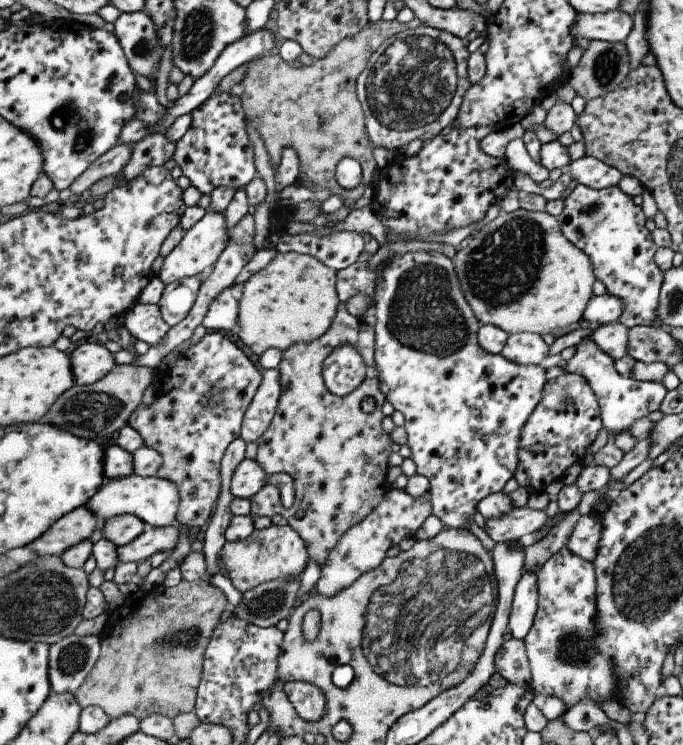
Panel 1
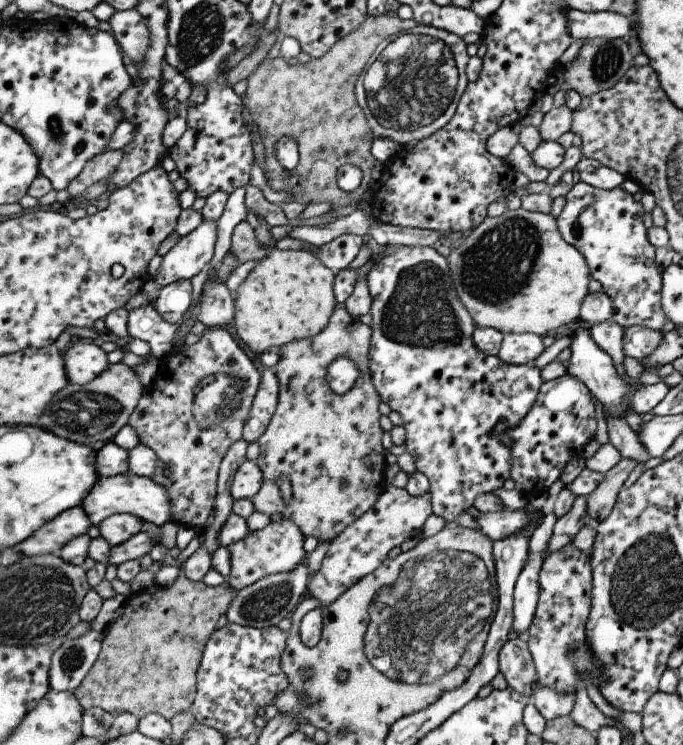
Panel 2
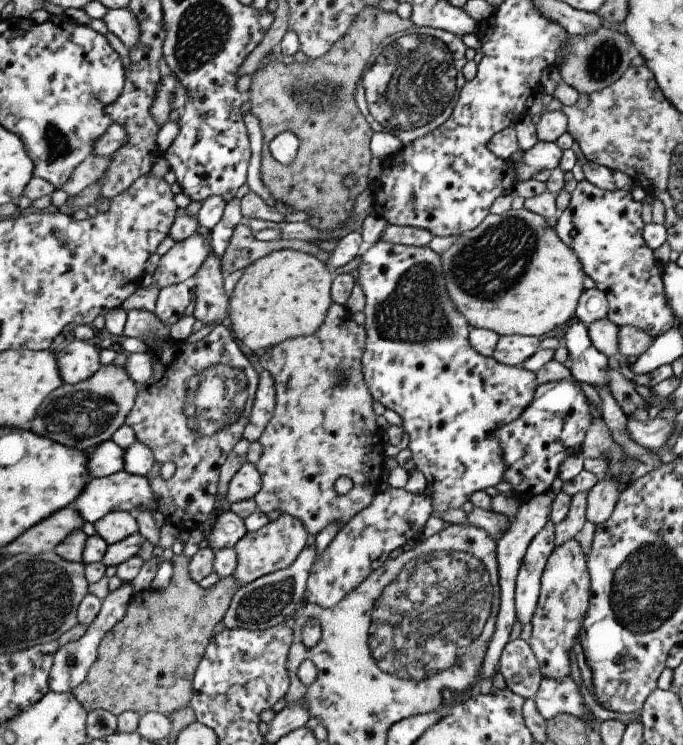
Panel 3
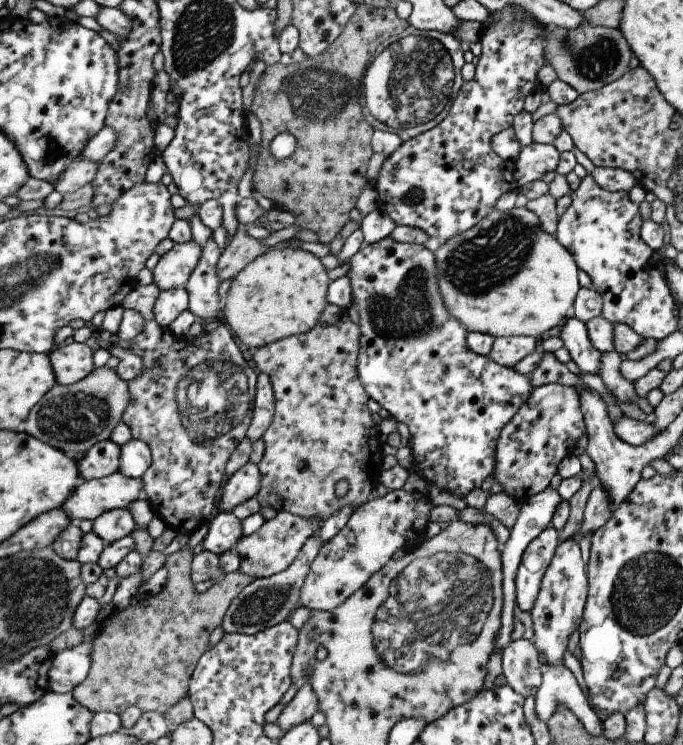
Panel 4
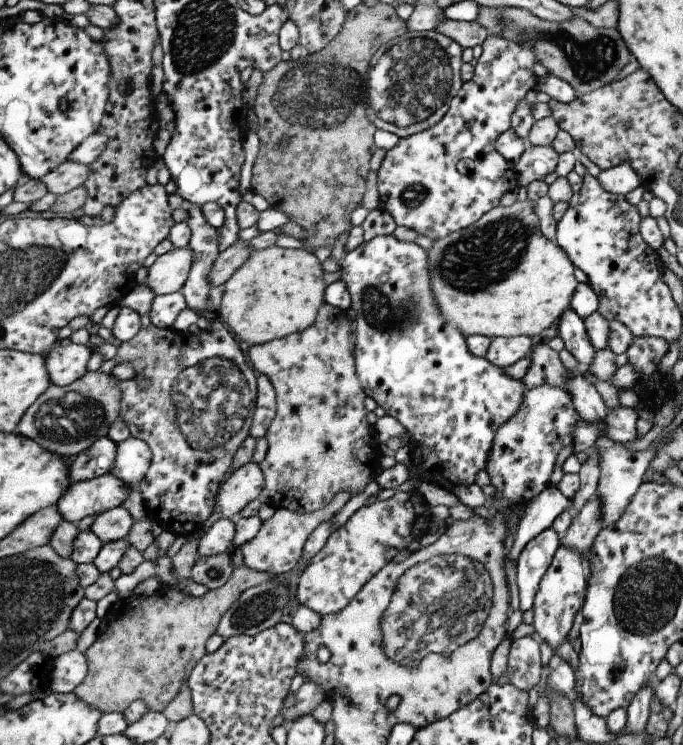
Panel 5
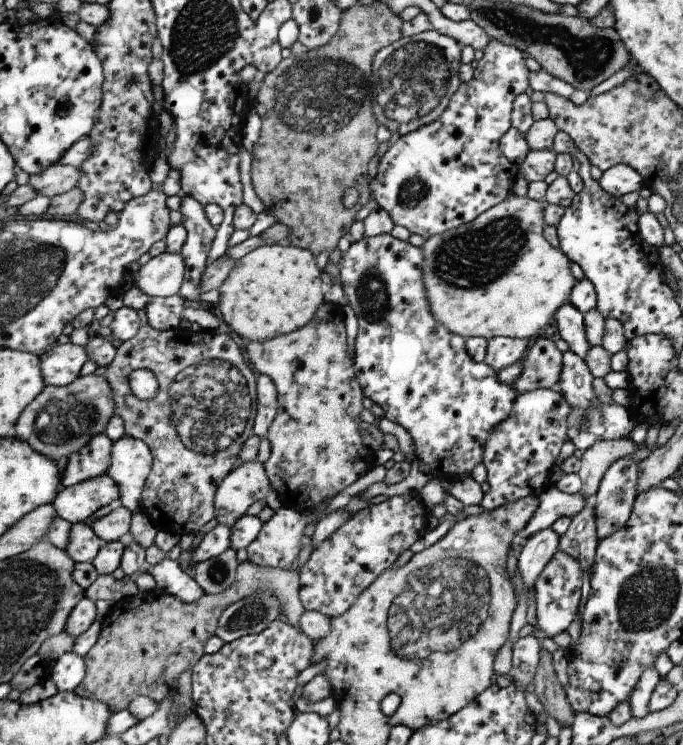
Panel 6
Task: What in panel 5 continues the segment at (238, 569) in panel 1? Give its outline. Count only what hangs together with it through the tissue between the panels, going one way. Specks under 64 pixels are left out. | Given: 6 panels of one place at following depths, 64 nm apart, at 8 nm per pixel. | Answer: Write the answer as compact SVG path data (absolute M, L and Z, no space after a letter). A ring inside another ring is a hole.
M347 488L337 492L331 503L328 503L326 507L311 513L293 511L289 508L276 509L274 515L263 522L260 532L252 540L245 542L240 547L244 556L243 564L248 568L275 575L291 571L303 556L303 546L312 531L322 522L331 519L338 510L344 508L344 505L351 497L351 492Z

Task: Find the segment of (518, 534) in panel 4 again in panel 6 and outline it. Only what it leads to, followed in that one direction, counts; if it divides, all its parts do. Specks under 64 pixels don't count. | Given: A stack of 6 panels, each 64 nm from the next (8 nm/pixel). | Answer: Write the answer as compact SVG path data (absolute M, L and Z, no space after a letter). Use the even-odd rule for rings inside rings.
M550 484L539 495L539 507L520 535L528 538L532 533L551 527L560 517L575 517L589 501L580 491L574 494L563 493L554 484Z

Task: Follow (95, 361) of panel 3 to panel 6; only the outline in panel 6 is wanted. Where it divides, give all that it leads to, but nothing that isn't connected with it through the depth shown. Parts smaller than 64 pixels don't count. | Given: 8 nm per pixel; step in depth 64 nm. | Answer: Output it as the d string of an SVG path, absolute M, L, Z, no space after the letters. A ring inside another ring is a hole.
M69 340L67 344L57 342L41 356L41 371L45 384L64 386L71 383L81 376L81 368L87 360L87 350L83 346L72 344Z

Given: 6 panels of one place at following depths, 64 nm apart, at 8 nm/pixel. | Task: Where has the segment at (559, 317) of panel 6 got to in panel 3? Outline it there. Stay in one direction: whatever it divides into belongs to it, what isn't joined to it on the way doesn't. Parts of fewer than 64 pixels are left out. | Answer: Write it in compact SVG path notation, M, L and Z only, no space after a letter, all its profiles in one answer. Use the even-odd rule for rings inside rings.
M582 321L569 326L562 339L562 344L572 360L571 373L578 382L590 386L602 384L607 386L607 362L609 357L594 348L589 337L587 325Z

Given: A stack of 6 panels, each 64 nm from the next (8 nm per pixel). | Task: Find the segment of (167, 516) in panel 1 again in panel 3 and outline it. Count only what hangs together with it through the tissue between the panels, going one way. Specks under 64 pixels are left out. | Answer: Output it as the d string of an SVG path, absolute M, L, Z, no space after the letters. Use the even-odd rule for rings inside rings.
M122 470L107 477L90 478L80 494L69 504L84 520L94 524L99 518L112 511L136 512L141 506L151 510L156 526L160 529L167 522L164 514L157 510L158 500L153 496L150 483L146 477L133 475Z

